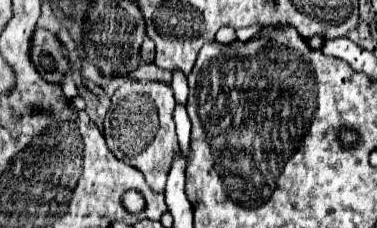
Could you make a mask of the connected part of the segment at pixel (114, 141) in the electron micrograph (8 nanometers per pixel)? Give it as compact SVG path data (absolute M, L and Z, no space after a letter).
M127 80L119 90L115 90L111 100L111 124L105 124L103 132L109 150L117 160L137 168L151 188L163 192L167 174L179 150L173 122L175 98L171 86L163 82L137 84L135 80Z

